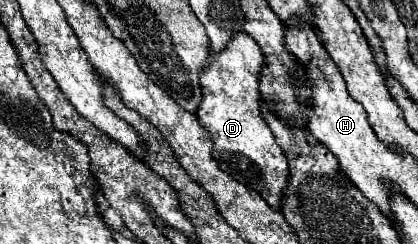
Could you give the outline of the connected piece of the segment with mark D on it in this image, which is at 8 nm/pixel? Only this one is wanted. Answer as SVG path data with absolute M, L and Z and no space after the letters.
M238 32L220 52L210 52L210 62L200 72L202 100L196 108L196 116L214 142L212 158L218 166L236 182L256 190L274 210L278 210L282 190L288 182L288 162L284 152L276 146L266 122L260 118L258 72L262 64L264 56L246 32Z

